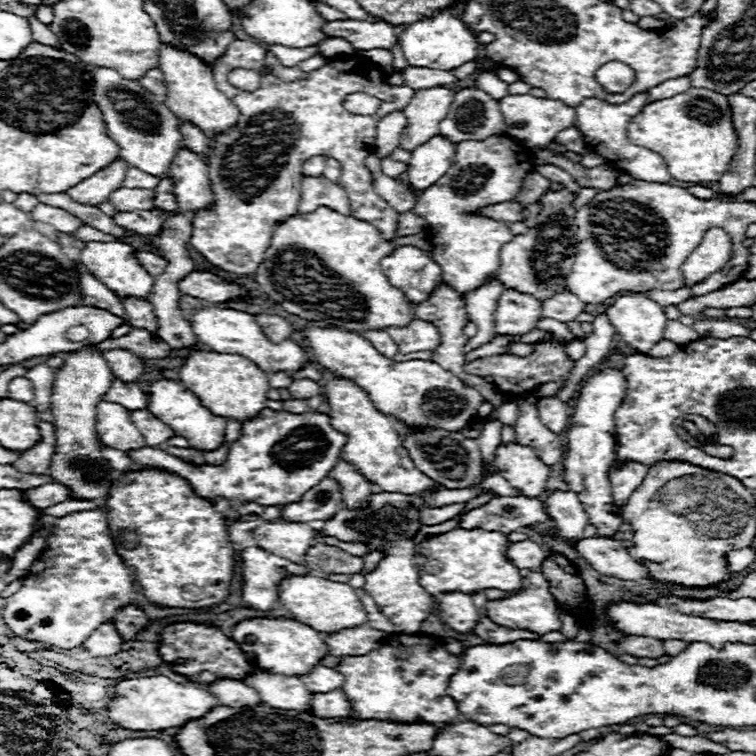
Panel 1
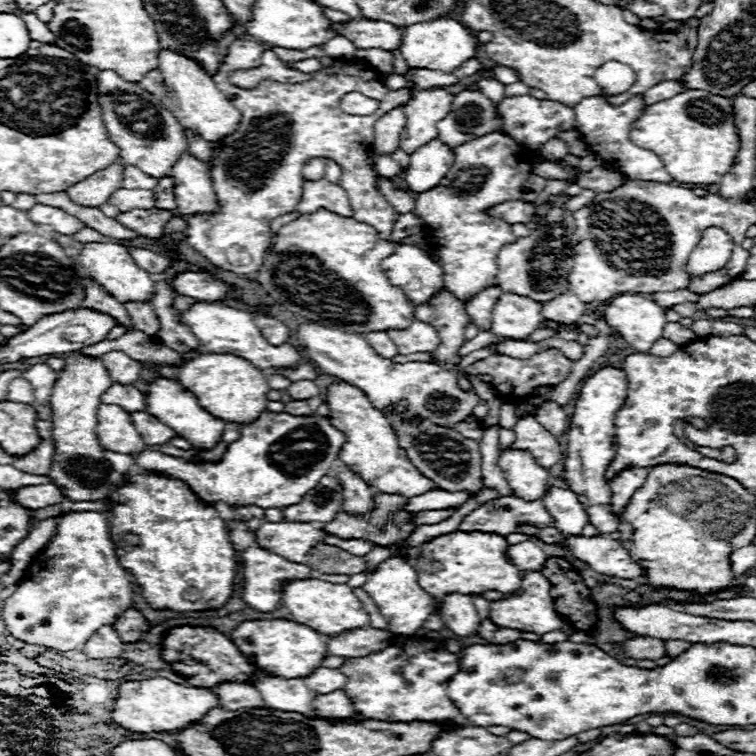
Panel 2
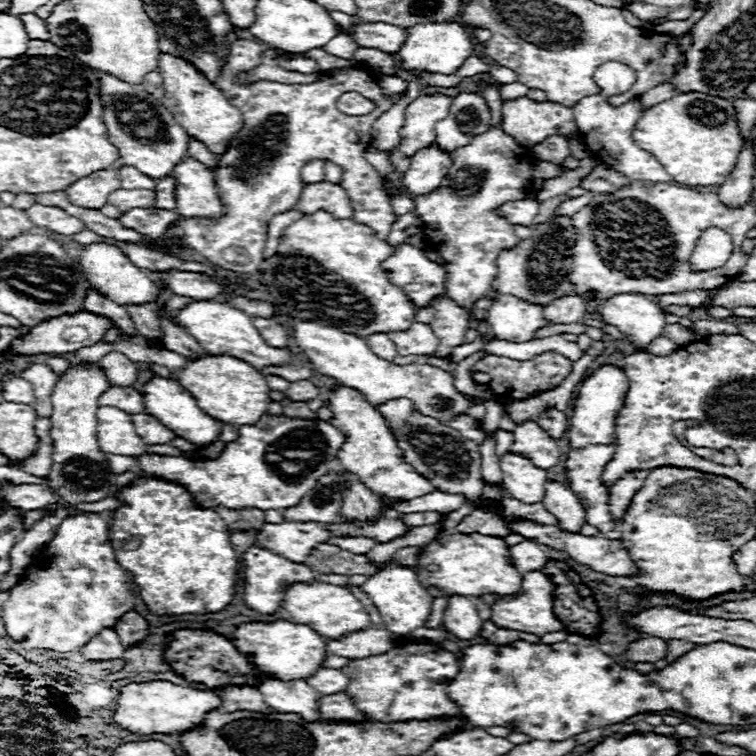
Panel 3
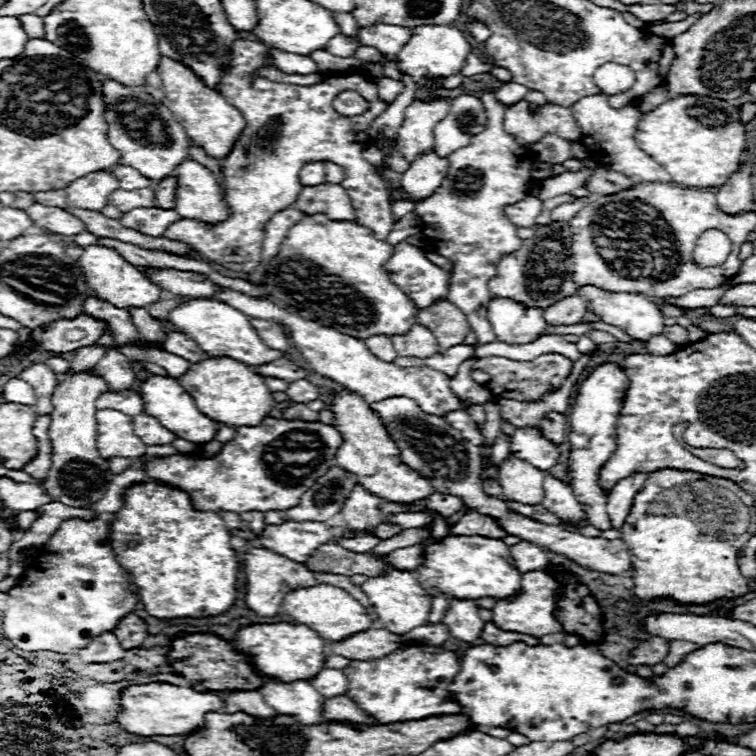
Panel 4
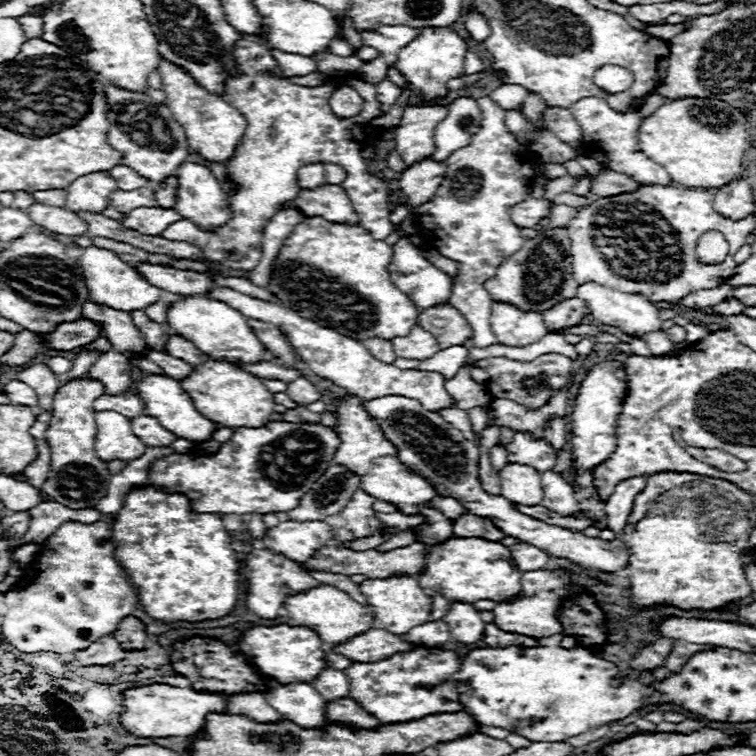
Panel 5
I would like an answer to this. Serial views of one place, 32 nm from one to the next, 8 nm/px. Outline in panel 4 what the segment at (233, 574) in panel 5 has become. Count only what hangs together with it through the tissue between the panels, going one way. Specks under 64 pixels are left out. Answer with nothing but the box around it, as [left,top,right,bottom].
[110,482,238,618]

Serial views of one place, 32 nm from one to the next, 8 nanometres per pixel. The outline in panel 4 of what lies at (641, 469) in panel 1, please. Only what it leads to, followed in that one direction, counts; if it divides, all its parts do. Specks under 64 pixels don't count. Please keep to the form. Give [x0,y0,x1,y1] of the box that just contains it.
[606,472,648,530]

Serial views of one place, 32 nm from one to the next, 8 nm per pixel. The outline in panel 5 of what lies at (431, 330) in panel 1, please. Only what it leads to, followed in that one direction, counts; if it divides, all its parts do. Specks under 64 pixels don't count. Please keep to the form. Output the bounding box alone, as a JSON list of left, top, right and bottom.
[392,326,440,360]

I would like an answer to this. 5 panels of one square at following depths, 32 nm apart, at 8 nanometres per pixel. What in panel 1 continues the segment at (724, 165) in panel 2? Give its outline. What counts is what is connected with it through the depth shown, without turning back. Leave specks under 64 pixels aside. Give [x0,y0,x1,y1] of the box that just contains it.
[628,88,738,184]

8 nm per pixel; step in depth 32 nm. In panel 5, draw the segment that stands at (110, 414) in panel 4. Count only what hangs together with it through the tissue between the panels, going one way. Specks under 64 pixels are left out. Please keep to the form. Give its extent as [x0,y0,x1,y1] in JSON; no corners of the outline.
[96,410,146,460]

